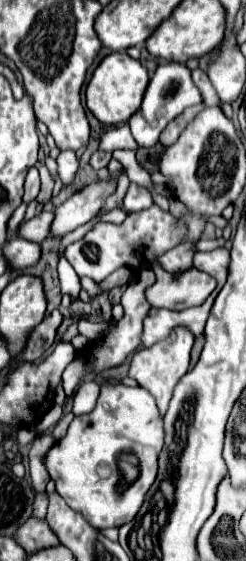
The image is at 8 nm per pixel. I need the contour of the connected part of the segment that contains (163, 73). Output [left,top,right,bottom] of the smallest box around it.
[128,62,202,148]

